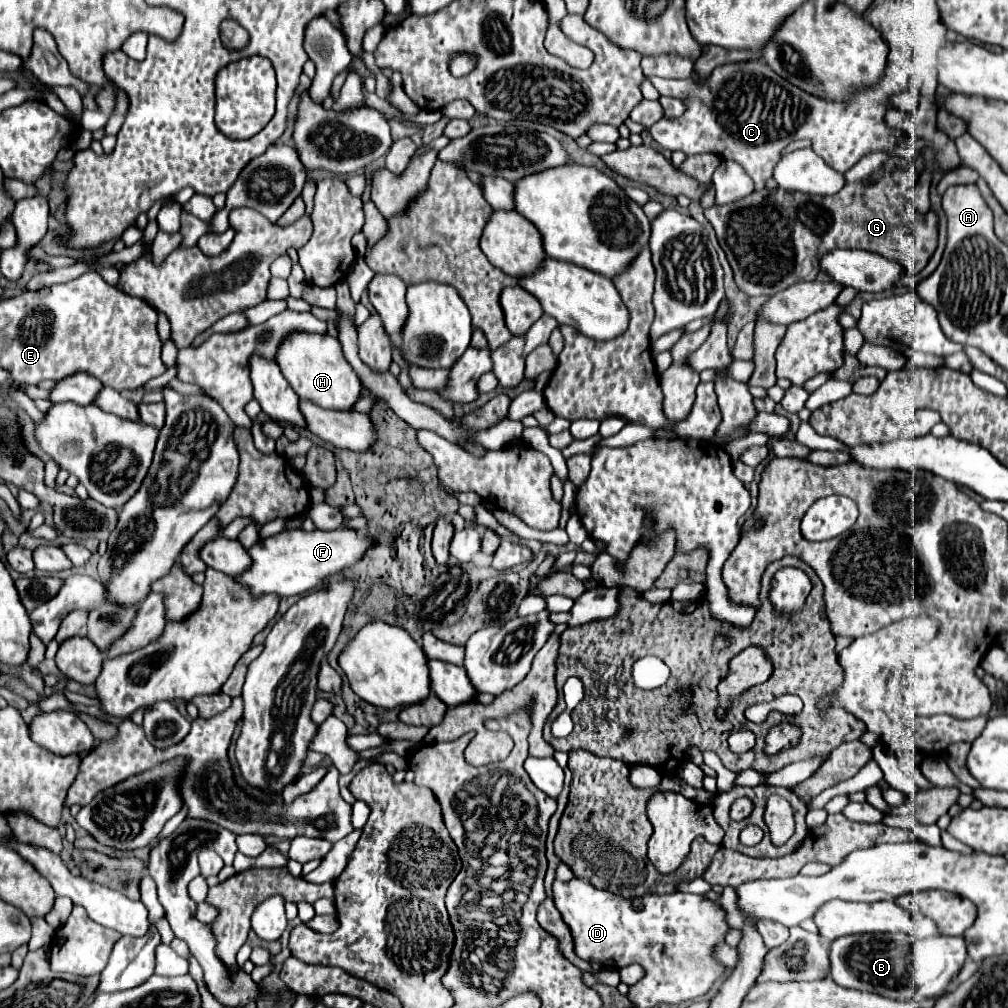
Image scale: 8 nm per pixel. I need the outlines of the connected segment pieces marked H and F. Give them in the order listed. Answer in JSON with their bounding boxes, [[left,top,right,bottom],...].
[[275,333,361,411],[235,527,377,597]]

